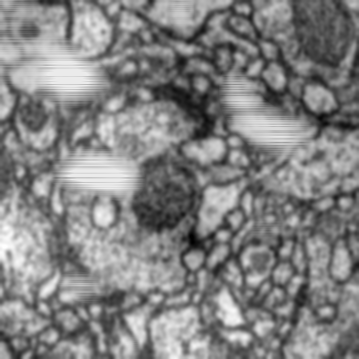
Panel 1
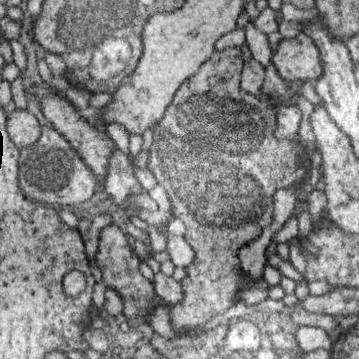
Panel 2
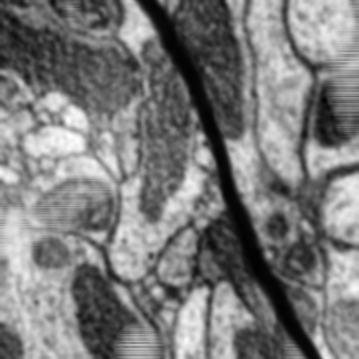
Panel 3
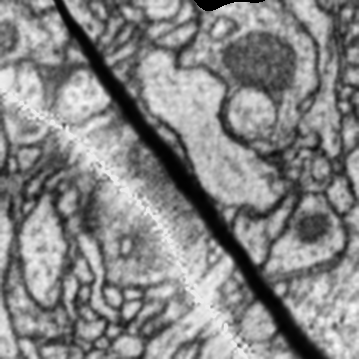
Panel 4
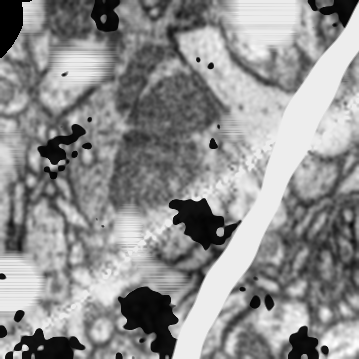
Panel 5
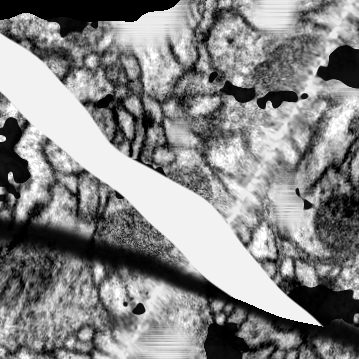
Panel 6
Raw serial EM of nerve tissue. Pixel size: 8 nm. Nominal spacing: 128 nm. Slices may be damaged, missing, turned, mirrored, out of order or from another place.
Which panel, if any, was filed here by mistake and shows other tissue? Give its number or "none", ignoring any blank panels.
3

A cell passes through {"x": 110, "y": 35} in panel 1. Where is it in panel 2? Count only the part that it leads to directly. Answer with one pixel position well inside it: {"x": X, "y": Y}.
{"x": 298, "y": 59}

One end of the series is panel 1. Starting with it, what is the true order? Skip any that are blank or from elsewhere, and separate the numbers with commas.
1, 6, 2, 4, 5

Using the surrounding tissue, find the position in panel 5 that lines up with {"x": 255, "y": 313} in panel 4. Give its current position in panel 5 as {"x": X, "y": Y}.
{"x": 304, "y": 269}

